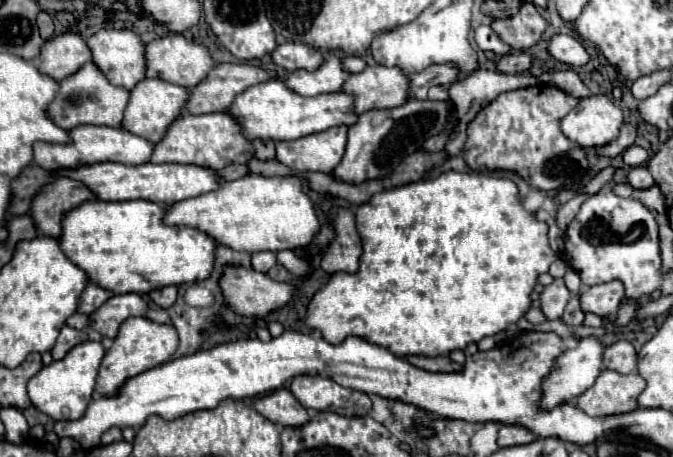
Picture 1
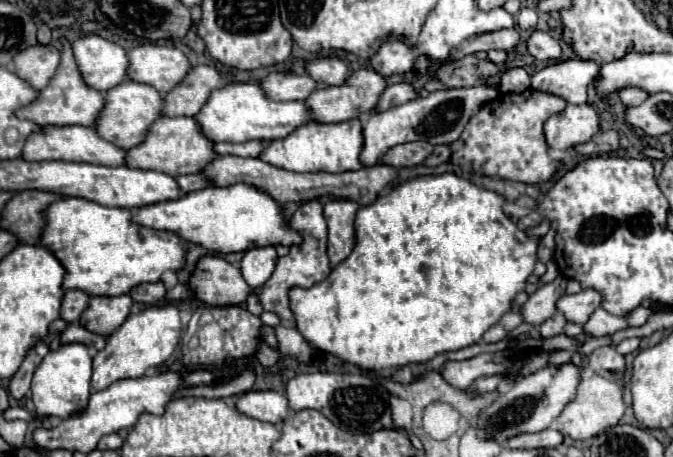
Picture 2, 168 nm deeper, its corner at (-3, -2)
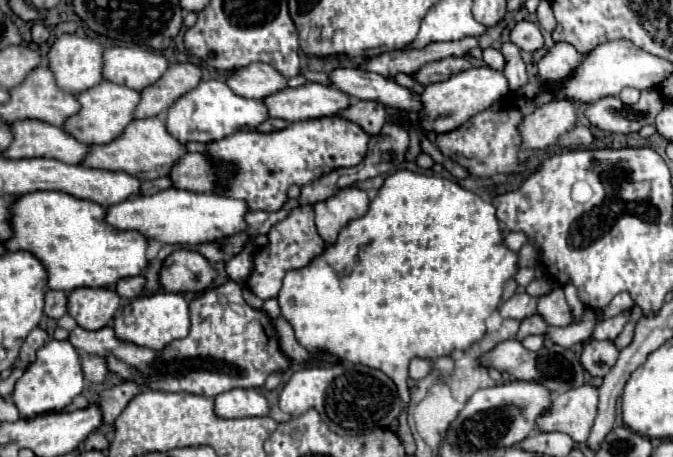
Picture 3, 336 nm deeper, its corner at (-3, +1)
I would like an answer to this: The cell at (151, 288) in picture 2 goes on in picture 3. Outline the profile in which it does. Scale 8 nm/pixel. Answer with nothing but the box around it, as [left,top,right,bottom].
[116,276,146,298]

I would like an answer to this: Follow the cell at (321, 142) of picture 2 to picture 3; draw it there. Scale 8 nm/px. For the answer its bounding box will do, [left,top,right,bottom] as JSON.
[208,116,370,212]

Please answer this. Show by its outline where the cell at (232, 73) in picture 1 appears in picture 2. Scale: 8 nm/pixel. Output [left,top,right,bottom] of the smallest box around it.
[162,65,230,117]

